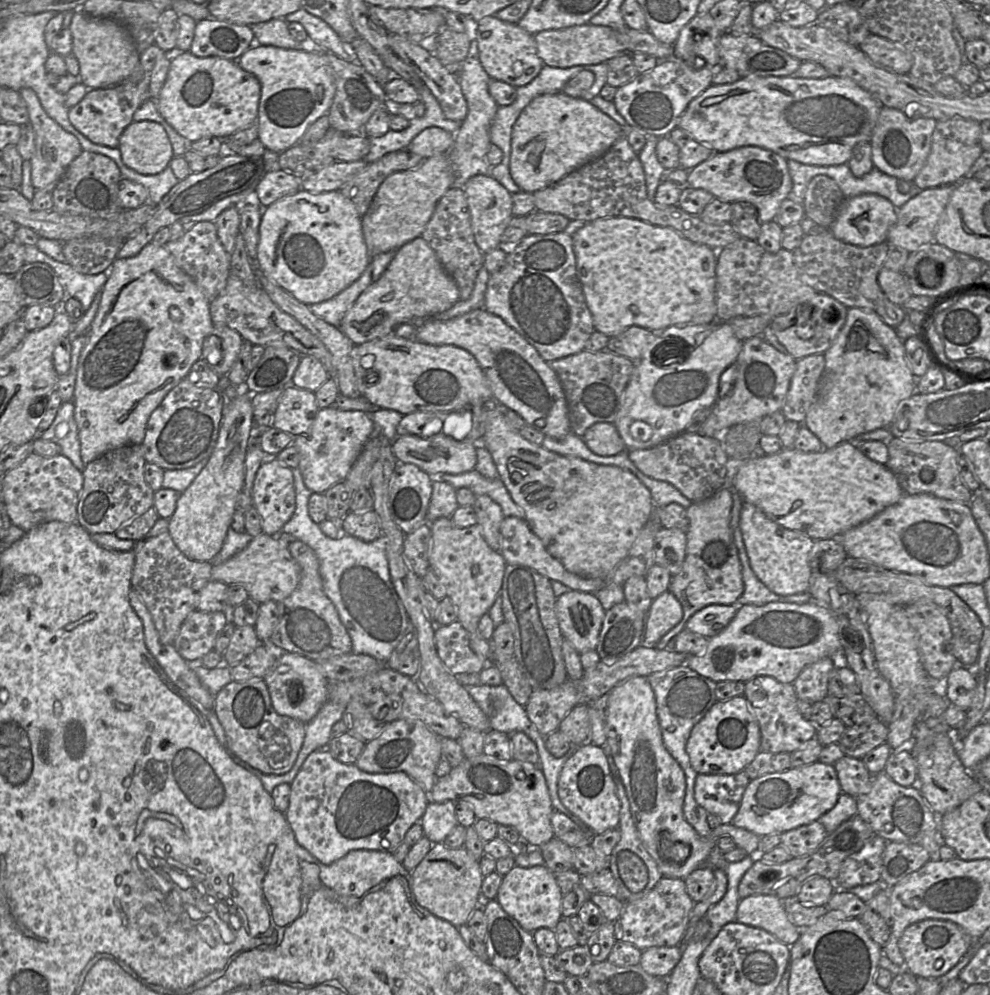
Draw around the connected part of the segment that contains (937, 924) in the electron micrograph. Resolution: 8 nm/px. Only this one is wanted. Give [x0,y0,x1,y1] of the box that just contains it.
[898,919,971,979]

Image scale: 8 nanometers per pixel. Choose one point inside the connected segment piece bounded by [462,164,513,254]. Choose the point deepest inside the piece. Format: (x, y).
(490, 205)

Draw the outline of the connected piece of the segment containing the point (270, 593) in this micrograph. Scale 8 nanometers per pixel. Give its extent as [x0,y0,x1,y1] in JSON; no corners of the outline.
[211,533,301,604]

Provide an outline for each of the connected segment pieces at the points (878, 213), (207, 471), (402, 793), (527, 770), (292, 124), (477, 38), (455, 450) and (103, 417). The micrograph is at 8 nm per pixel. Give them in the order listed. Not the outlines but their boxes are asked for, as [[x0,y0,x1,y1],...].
[[822,194,897,248],[168,391,253,562],[284,748,428,865],[431,753,554,846],[238,42,335,154],[472,16,544,88],[391,428,477,476],[73,243,213,464]]

